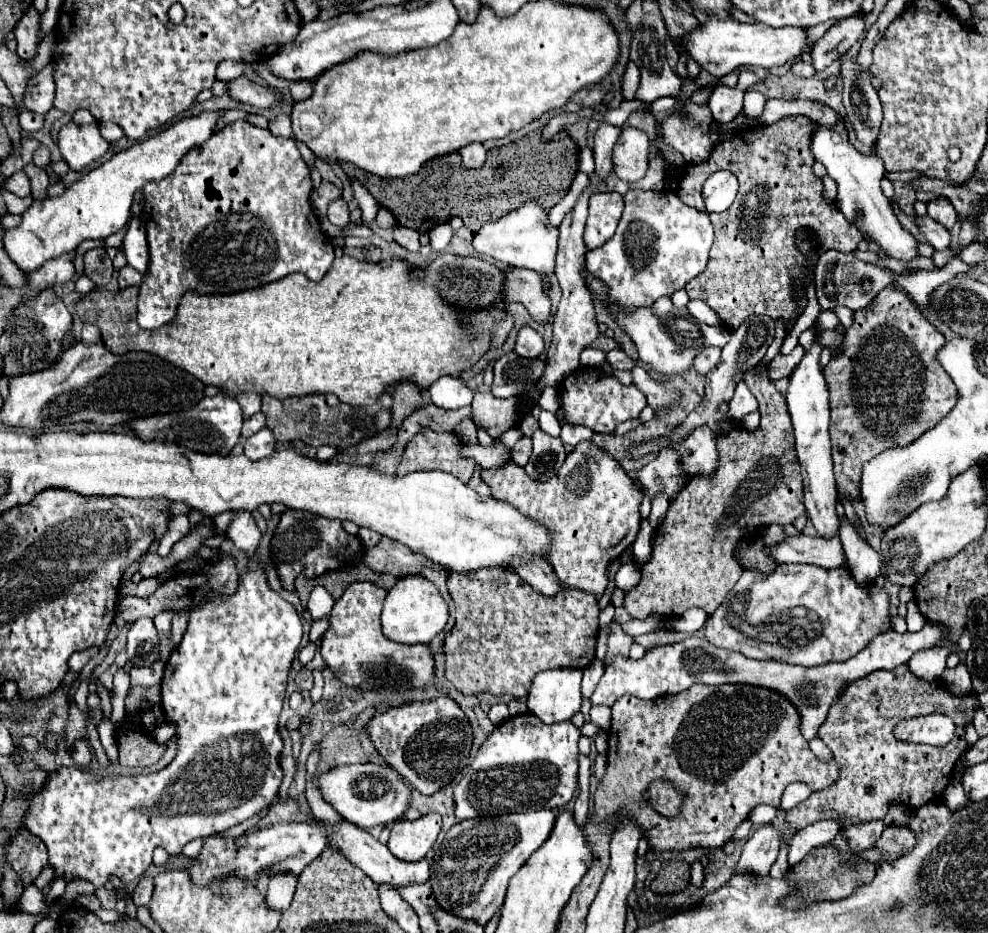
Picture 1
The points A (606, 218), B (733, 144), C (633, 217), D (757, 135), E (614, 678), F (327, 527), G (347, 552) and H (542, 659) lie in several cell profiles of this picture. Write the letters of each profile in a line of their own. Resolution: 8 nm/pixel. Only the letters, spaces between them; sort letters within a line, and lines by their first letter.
A
B D
C
E
F G
H

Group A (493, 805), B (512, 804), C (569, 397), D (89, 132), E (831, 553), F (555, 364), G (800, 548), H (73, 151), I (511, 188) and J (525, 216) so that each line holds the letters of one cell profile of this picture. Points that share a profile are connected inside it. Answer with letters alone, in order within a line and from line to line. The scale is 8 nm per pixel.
A B
C
D H
E G
F
I
J

